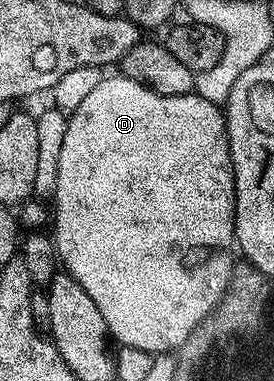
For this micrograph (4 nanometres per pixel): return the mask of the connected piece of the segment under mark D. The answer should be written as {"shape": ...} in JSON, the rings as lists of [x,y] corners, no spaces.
{"shape":[[[122,76],[101,79],[100,82],[76,104],[75,111],[70,111],[67,119],[67,127],[65,128],[65,144],[61,144],[61,160],[57,168],[57,188],[53,195],[53,201],[55,201],[55,206],[53,202],[53,226],[55,222],[53,241],[55,243],[55,253],[58,261],[61,263],[62,269],[66,271],[66,273],[73,275],[77,280],[77,284],[81,284],[81,288],[85,288],[85,292],[89,292],[93,304],[97,304],[98,310],[101,311],[101,316],[105,316],[108,335],[110,335],[119,346],[141,348],[153,356],[177,351],[179,347],[185,344],[185,340],[189,339],[189,334],[211,314],[212,310],[215,309],[221,300],[222,294],[226,292],[226,286],[230,282],[231,274],[234,272],[237,263],[237,243],[235,241],[235,173],[233,172],[233,164],[231,163],[231,149],[229,148],[229,140],[227,139],[227,120],[224,111],[220,109],[216,103],[205,100],[201,95],[192,92],[182,94],[181,96],[161,96],[157,92],[153,92],[149,88],[145,88],[141,84],[137,84],[133,80]]]}

